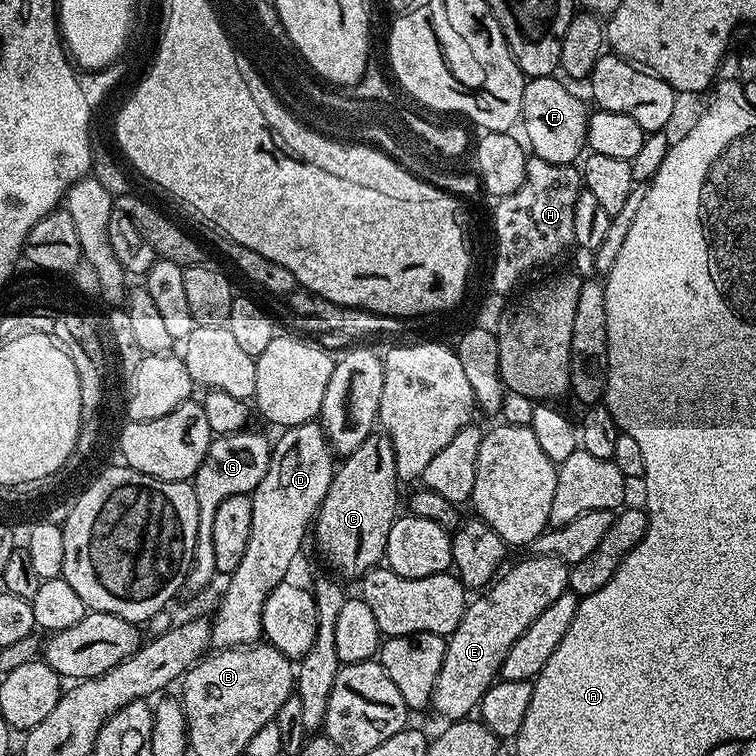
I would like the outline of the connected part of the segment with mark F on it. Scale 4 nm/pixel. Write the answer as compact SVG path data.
M555 75L534 76L525 83L520 111L522 128L524 124L523 139L532 156L555 164L575 165L581 159L580 151L583 153L588 143L590 108L567 88L569 85L563 79L556 79Z

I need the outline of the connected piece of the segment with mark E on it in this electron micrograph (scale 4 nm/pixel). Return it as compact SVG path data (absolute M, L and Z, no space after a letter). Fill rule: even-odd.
M532 554L529 560L520 560L512 569L510 568L491 587L481 591L477 595L480 596L477 600L475 597L469 603L468 608L462 614L462 622L458 622L458 630L454 630L451 636L447 637L442 658L442 670L438 670L438 682L432 691L430 705L431 711L434 710L438 715L445 716L443 718L445 721L463 720L471 717L479 709L480 699L499 677L500 667L510 646L514 646L514 642L518 642L518 638L522 638L522 634L526 634L530 622L534 622L534 618L538 618L538 614L542 614L542 610L546 610L546 606L550 606L550 602L558 602L562 593L568 591L569 565L556 556Z

